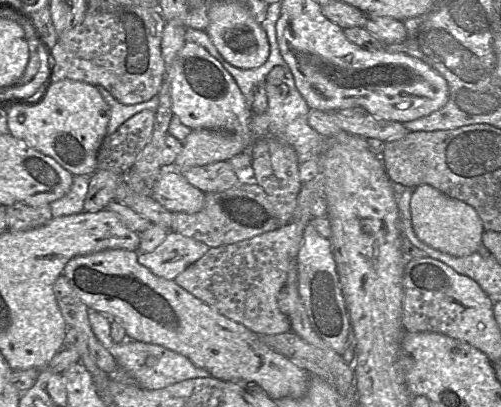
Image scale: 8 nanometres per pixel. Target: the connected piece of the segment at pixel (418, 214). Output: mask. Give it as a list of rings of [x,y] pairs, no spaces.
[[[424,184],[414,189],[410,208],[413,230],[426,245],[455,257],[475,253],[482,245],[482,234],[485,229],[477,212],[468,204]]]

